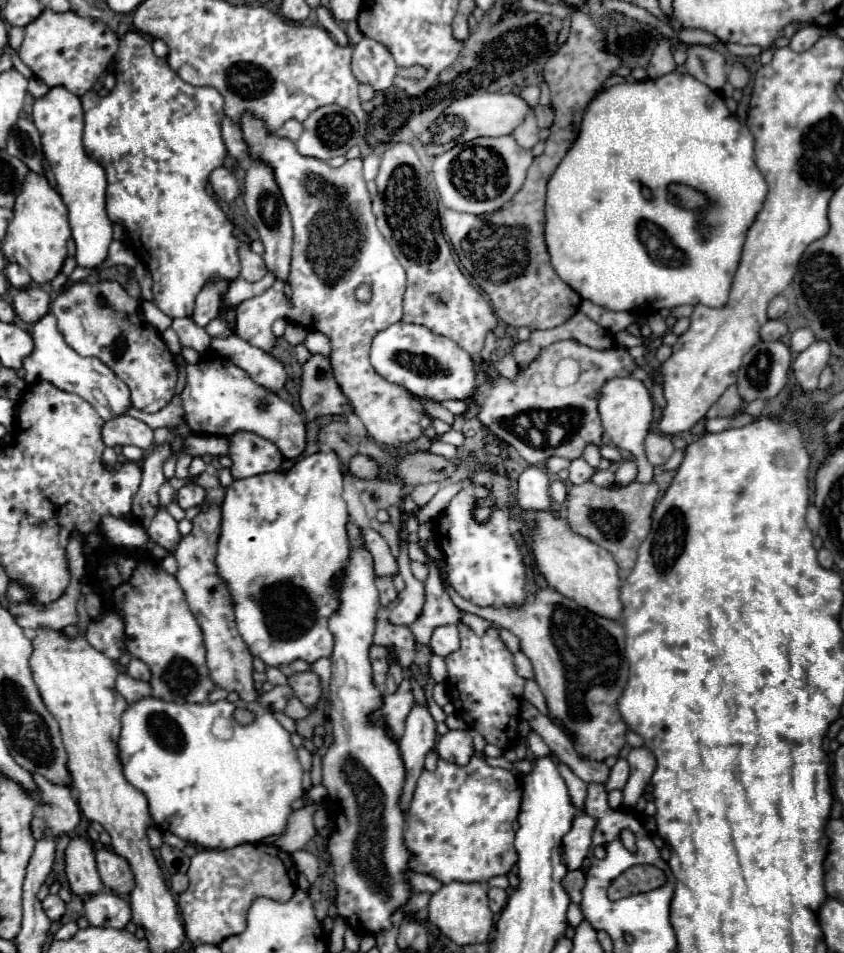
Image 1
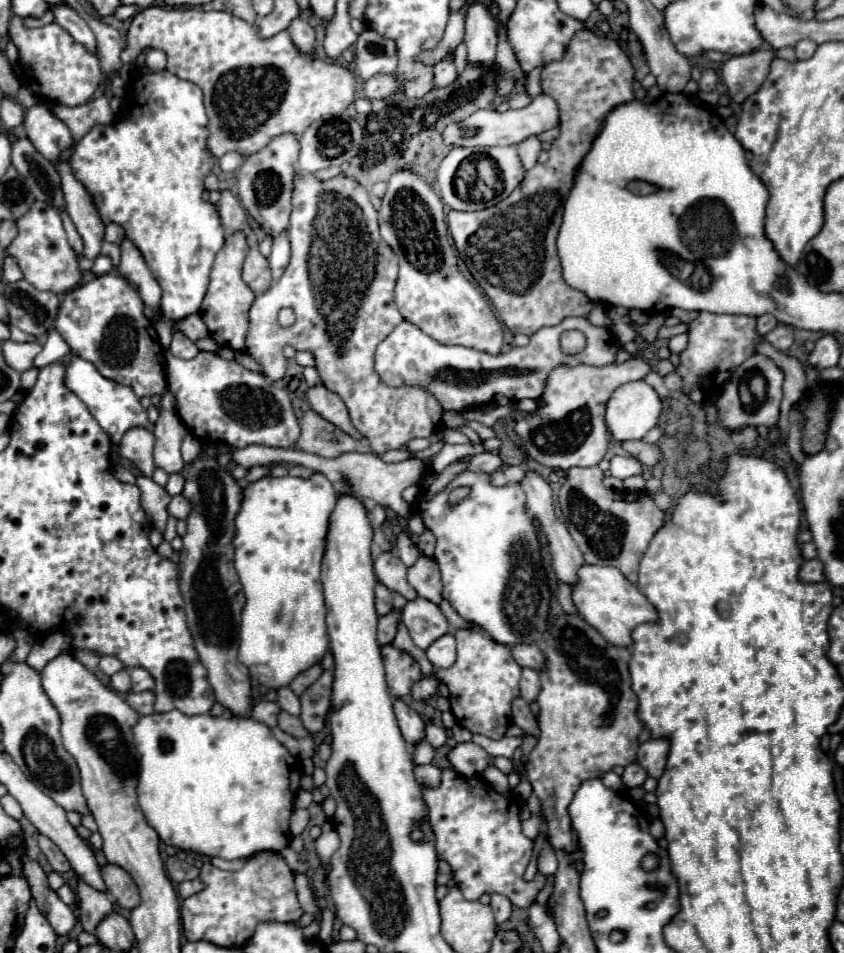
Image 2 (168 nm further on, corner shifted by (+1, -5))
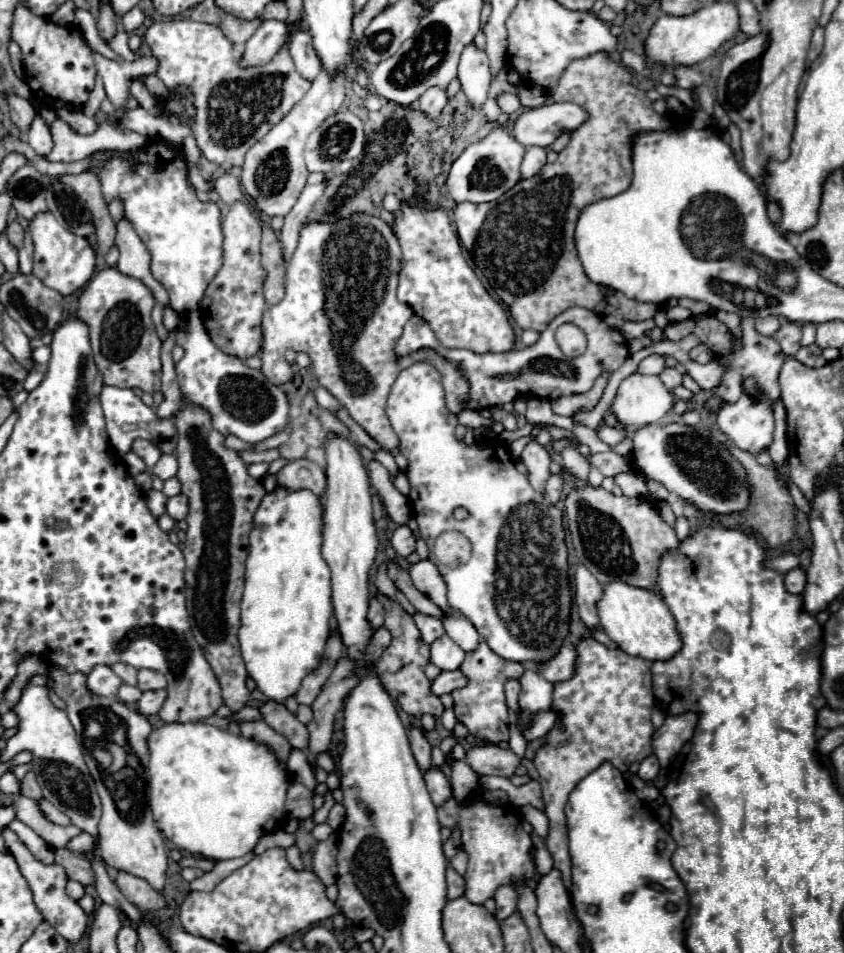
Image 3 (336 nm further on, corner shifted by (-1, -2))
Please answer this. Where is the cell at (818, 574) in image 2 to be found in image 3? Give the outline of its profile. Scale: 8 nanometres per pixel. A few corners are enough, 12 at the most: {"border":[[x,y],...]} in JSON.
{"border":[[806,570],[786,572],[786,590],[802,594],[806,588]]}

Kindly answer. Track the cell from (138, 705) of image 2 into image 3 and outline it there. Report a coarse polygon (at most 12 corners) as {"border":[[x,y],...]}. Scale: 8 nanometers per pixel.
{"border":[[148,690],[138,700],[138,712],[158,714],[166,690]]}

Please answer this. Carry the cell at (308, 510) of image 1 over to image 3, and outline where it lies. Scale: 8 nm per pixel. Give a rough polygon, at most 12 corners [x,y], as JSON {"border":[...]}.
{"border":[[278,486],[252,522],[238,636],[270,700],[330,634],[322,502]]}

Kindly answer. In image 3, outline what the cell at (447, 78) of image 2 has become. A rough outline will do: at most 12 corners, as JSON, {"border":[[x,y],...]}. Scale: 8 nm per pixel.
{"border":[[428,88],[418,108],[436,118],[448,104],[444,88]]}

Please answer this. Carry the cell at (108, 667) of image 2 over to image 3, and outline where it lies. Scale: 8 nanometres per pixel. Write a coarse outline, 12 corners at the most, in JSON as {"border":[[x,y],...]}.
{"border":[[114,664],[112,670],[126,684],[136,684],[138,670],[128,664]]}

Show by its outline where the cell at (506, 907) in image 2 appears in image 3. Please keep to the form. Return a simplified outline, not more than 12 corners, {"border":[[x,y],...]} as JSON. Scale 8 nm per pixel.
{"border":[[500,886],[494,894],[496,918],[516,912],[518,892]]}

